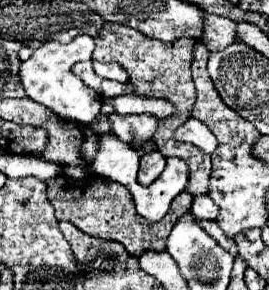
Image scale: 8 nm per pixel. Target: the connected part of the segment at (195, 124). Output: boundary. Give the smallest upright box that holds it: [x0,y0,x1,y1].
[174,118,218,154]

